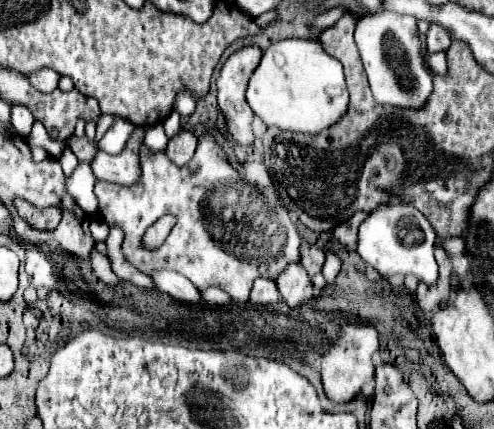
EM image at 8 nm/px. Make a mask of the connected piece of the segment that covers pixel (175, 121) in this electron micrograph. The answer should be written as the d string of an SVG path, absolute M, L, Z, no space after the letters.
M172 111L171 114L163 120L162 124L168 138L172 138L172 136L175 136L181 129L182 119L178 112Z

